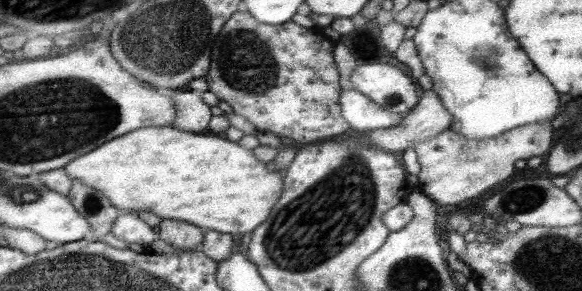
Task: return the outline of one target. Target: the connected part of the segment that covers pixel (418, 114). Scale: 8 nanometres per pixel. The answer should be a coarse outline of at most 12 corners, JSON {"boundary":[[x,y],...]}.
{"boundary":[[429,89],[400,124],[368,132],[384,152],[440,135],[453,117]]}

